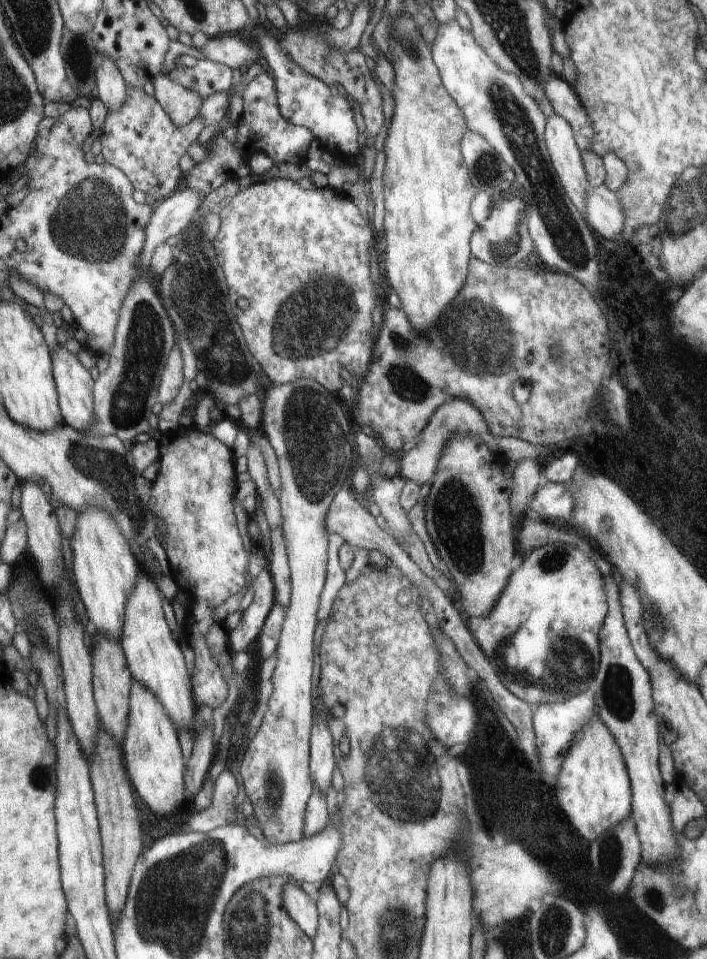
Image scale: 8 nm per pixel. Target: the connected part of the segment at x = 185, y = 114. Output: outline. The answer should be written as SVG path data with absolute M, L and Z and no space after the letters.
M159 74L153 86L155 86L155 96L173 116L173 120L177 120L177 124L187 126L203 112L207 98L199 90L177 82L169 74Z

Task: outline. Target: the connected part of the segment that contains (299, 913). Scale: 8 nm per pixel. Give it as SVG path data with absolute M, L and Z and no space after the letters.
M291 880L285 888L285 908L289 908L291 918L301 924L301 928L311 936L319 936L321 928L321 912L319 912L319 898L309 896L299 882Z

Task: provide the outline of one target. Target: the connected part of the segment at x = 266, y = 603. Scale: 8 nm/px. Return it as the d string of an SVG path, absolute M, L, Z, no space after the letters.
M263 572L255 580L253 604L245 610L239 626L229 634L229 644L233 650L247 652L249 644L253 644L257 638L261 638L265 624L269 622L269 616L273 614L273 608L277 606L277 600L279 600L277 580L275 580L273 572Z

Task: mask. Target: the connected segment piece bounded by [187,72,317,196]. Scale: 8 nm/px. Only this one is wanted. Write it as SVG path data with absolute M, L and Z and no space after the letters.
M263 72L261 76L257 76L247 88L245 94L241 96L243 104L245 104L245 114L239 120L239 136L235 142L229 142L227 138L219 136L219 140L215 142L217 150L215 156L209 162L201 162L197 164L189 174L187 174L187 184L193 186L195 190L201 190L205 196L213 194L215 190L219 190L221 186L225 186L225 182L237 178L237 168L239 162L247 162L253 154L267 154L271 156L275 162L291 162L291 164L305 164L307 158L307 150L313 144L313 140L317 138L317 134L309 128L309 126L297 126L293 122L289 122L281 110L281 102L279 102L279 84L273 72Z

